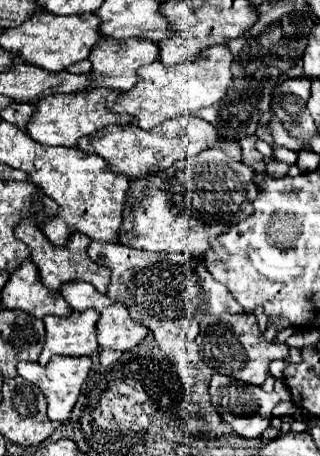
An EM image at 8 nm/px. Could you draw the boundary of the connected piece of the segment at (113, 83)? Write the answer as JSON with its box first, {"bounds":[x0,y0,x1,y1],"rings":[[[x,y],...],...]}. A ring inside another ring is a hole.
{"bounds":[88,39,158,91],"rings":[[[104,39],[100,41],[100,45],[96,45],[90,53],[90,63],[92,63],[92,85],[88,85],[88,89],[96,89],[96,87],[108,87],[108,89],[120,89],[120,91],[128,91],[136,85],[138,77],[136,77],[136,69],[142,65],[148,65],[152,61],[158,59],[158,45],[156,43],[148,43],[144,39],[126,39],[126,41],[114,41],[114,39]]]}

